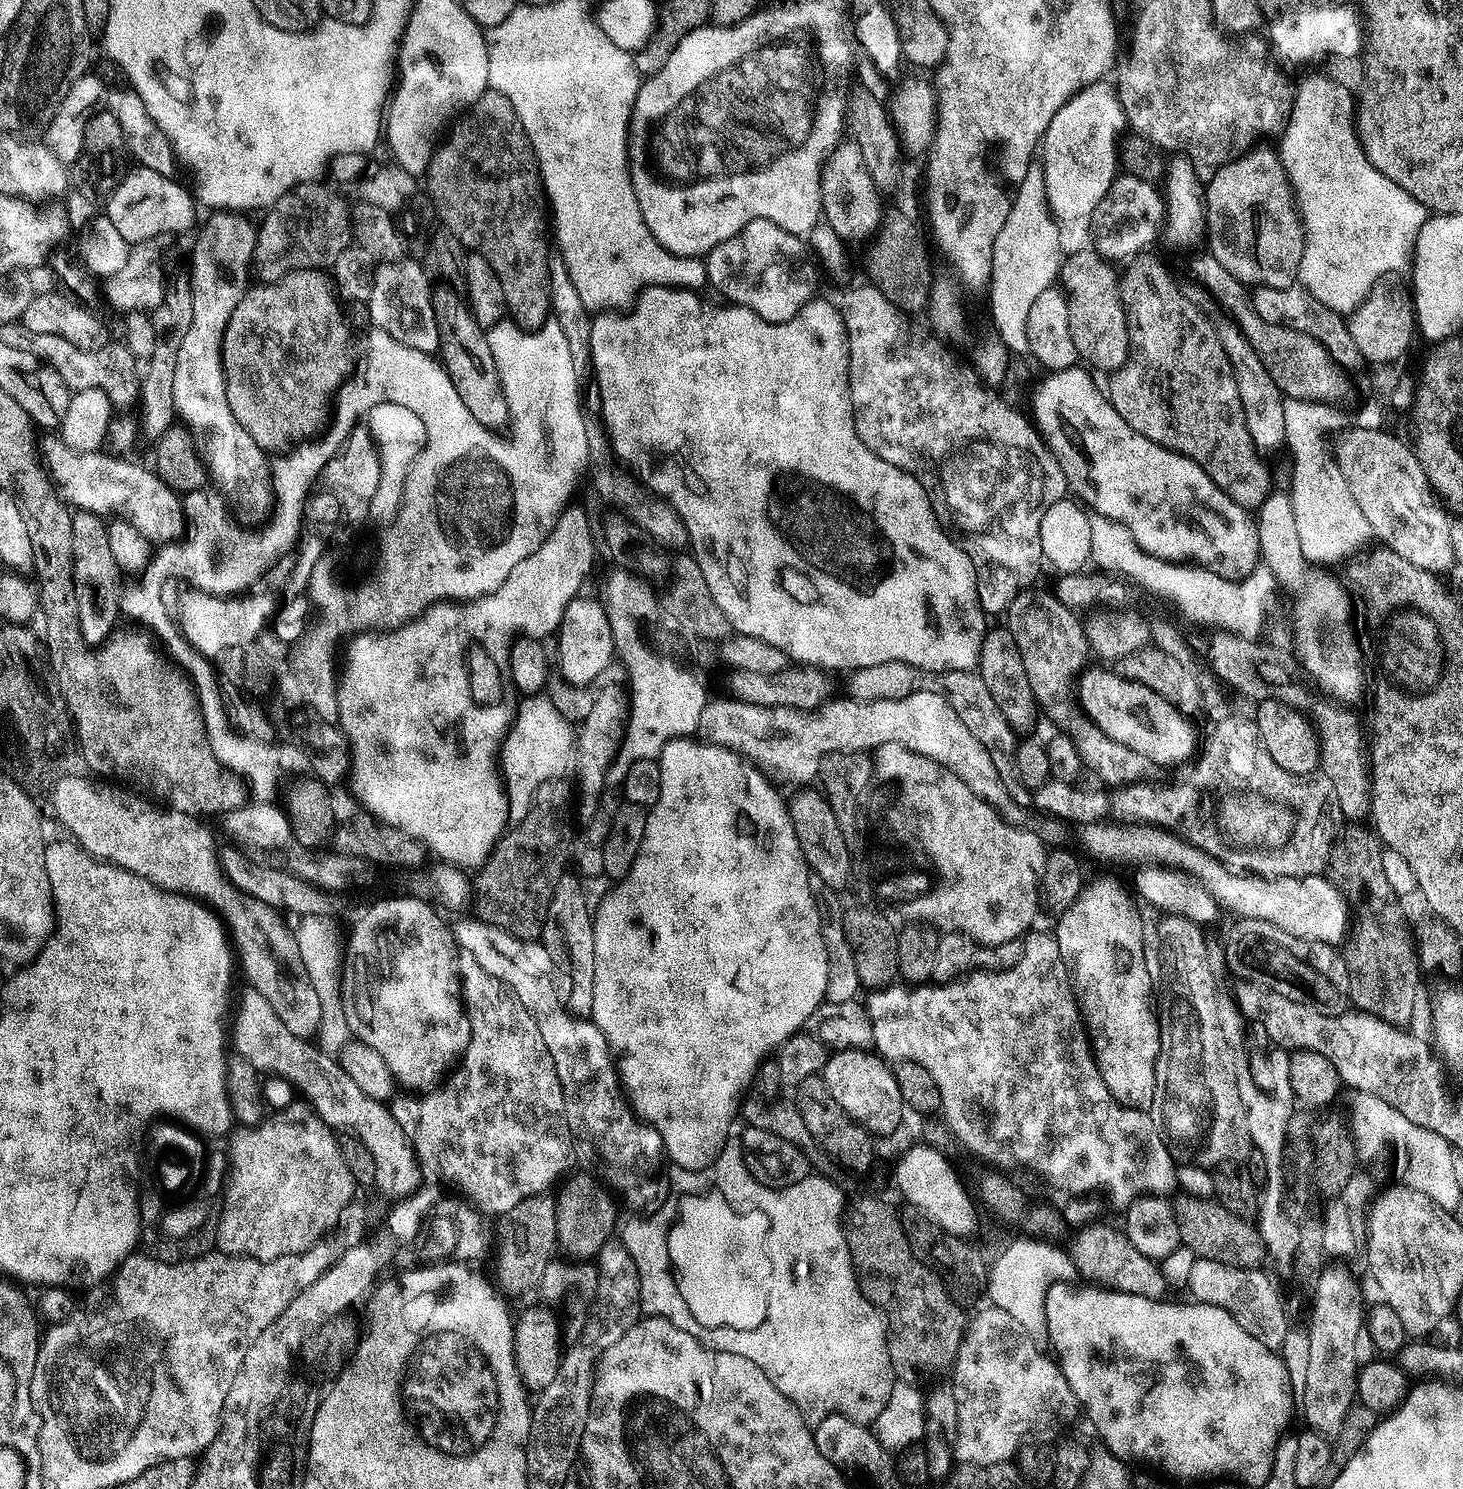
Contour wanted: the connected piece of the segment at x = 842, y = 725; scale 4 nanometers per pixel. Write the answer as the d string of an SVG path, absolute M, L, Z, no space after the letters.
M915 692L901 700L853 700L843 698L833 704L824 702L811 711L800 711L796 708L787 708L785 705L752 705L750 702L740 701L733 698L724 700L709 699L700 711L700 723L698 732L709 744L717 744L723 748L729 748L744 757L749 764L756 765L761 770L769 773L777 772L788 780L793 780L796 786L804 786L807 780L817 779L820 763L825 756L832 752L863 753L863 748L875 750L886 742L898 742L906 746L906 750L914 750L914 754L922 754L934 762L938 762L946 770L958 774L978 798L982 798L995 808L997 812L1007 813L1007 808L1012 804L1012 796L1004 785L1005 777L996 769L994 762L990 762L990 754L970 729L962 723L962 718L954 714L954 706L946 702L946 698L937 692Z

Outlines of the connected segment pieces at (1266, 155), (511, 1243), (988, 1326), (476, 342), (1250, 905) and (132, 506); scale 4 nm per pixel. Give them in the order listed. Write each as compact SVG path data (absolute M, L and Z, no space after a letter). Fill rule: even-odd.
M1253 150L1242 158L1238 158L1234 162L1230 162L1226 166L1219 168L1214 175L1207 177L1206 187L1204 189L1204 222L1206 225L1206 244L1209 244L1210 254L1218 262L1222 262L1222 266L1226 266L1226 270L1230 270L1230 274L1234 274L1234 278L1238 278L1240 283L1245 286L1259 286L1261 288L1291 288L1297 283L1300 274L1300 263L1302 262L1302 250L1304 249L1304 226L1300 222L1300 213L1296 206L1296 197L1292 191L1292 185L1288 182L1288 176L1284 172L1284 168L1280 165L1280 157L1275 151L1260 152L1261 150Z
M540 1192L537 1196L526 1198L514 1206L514 1210L499 1213L494 1228L494 1244L500 1247L500 1284L501 1293L512 1296L530 1293L537 1287L548 1263L554 1260L556 1248L556 1196Z
M987 1307L969 1319L960 1349L950 1368L954 1402L958 1402L958 1430L952 1454L960 1464L990 1466L1011 1461L1020 1451L1021 1444L1035 1437L1032 1435L1042 1431L1051 1420L1066 1415L1068 1407L1074 1404L1070 1382L1066 1382L1059 1363L1041 1351L1006 1310Z
M443 286L431 289L432 310L438 328L438 359L448 371L458 398L474 414L480 423L487 427L498 428L507 418L508 408L504 402L505 395L496 370L496 364L490 354L488 337L485 329L478 326L468 309L468 301L455 287ZM457 292L457 293L456 293Z
M1093 822L1081 827L1080 840L1084 848L1092 856L1100 860L1113 860L1116 864L1136 864L1135 866L1157 866L1166 867L1185 872L1197 880L1211 897L1214 898L1219 909L1234 912L1239 919L1250 919L1258 921L1270 921L1272 925L1292 934L1294 937L1302 937L1304 940L1321 941L1323 944L1340 946L1345 943L1350 932L1350 909L1340 892L1333 884L1329 883L1327 877L1319 876L1279 876L1264 877L1257 873L1232 872L1212 855L1202 850L1203 847L1186 840L1186 838L1165 829L1154 823L1122 822L1124 824L1100 824Z
M55 435L41 439L40 448L42 458L49 473L49 477L55 484L60 498L81 511L92 512L101 518L121 518L129 522L131 526L151 544L162 546L177 541L188 522L184 520L184 512L179 502L179 495L172 488L160 480L155 471L146 470L140 464L134 464L126 460L117 460L116 457L102 454L101 451L80 453L68 448L63 440Z

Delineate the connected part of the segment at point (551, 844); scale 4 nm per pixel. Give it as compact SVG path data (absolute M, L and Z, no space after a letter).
M569 779L547 780L535 792L524 818L501 836L487 862L477 873L474 890L480 898L477 919L514 933L523 940L536 940L554 894L554 888L565 871L574 788Z

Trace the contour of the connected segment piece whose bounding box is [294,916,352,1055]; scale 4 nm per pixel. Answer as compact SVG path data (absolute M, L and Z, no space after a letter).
M302 916L299 917L298 923L300 925L295 925L294 928L298 954L302 958L306 974L310 974L310 986L314 994L318 994L320 1007L320 1026L316 1042L323 1051L335 1055L352 1036L350 1026L346 1022L342 995L342 936L340 940L340 932L328 916Z

